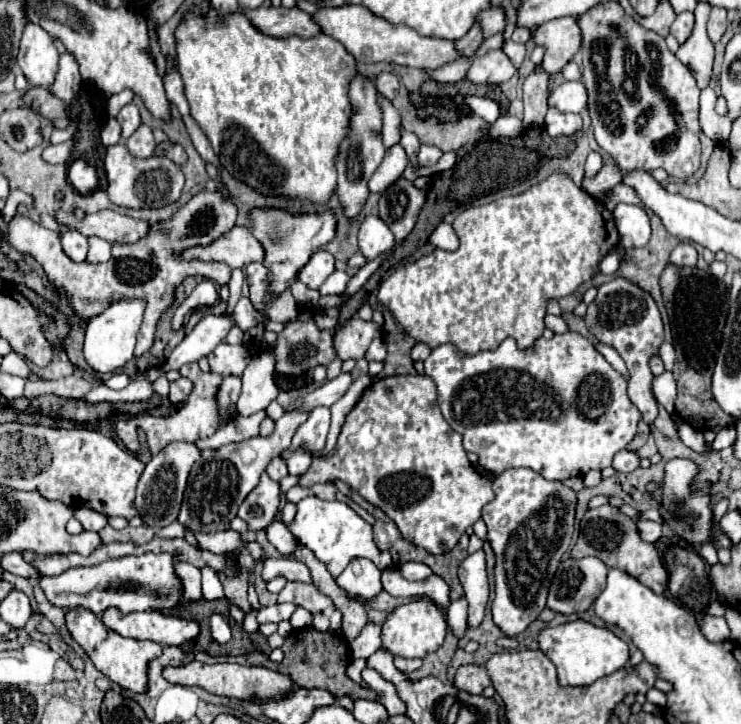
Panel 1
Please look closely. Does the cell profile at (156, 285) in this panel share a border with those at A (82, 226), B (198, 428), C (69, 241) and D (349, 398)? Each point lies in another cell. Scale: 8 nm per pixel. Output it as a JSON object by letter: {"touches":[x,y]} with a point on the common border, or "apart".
{"A":{"touches":[134,242]},"B":"apart","C":{"touches":[66,254]},"D":"apart"}

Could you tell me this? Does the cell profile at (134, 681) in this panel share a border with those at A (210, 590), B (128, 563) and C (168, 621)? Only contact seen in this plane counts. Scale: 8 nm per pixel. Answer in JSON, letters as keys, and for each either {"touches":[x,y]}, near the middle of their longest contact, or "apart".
{"A":"apart","B":{"touches":[82,607]},"C":{"touches":[127,636]}}

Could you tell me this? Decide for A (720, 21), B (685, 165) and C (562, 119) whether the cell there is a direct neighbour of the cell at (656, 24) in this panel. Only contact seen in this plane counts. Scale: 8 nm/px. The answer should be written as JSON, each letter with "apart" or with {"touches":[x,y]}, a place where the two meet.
{"A":"apart","B":{"touches":[651,30]},"C":"apart"}

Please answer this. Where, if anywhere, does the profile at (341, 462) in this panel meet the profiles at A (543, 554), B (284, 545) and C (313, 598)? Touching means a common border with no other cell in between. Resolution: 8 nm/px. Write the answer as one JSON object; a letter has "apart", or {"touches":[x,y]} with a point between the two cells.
{"A":{"touches":[484,507]},"B":"apart","C":"apart"}

